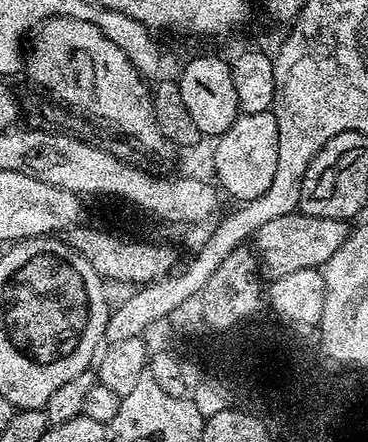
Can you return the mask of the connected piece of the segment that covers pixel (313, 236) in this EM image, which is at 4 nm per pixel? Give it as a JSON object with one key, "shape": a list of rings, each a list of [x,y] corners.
{"shape":[[[298,211],[277,217],[276,220],[260,227],[255,233],[255,240],[257,239],[263,263],[269,270],[269,277],[281,279],[289,273],[295,273],[297,269],[323,267],[344,244],[350,232],[346,220],[317,218]]]}

